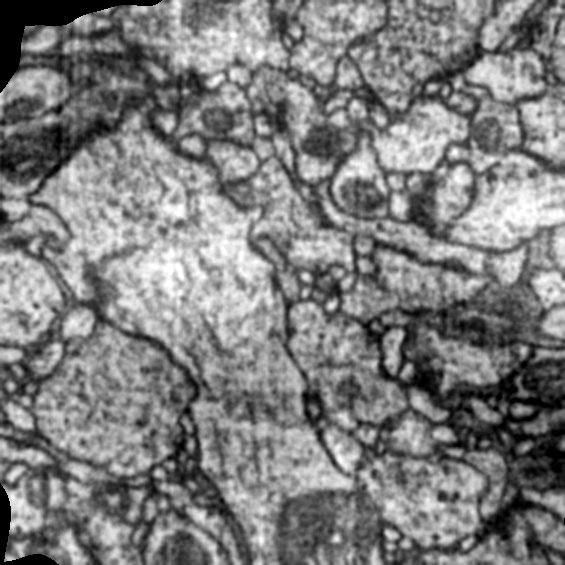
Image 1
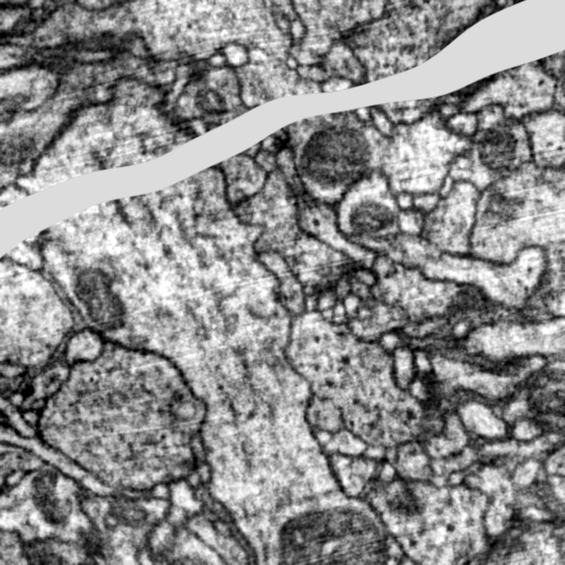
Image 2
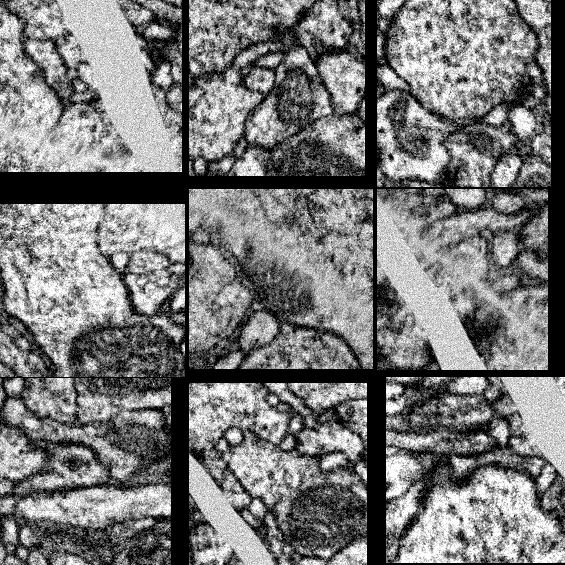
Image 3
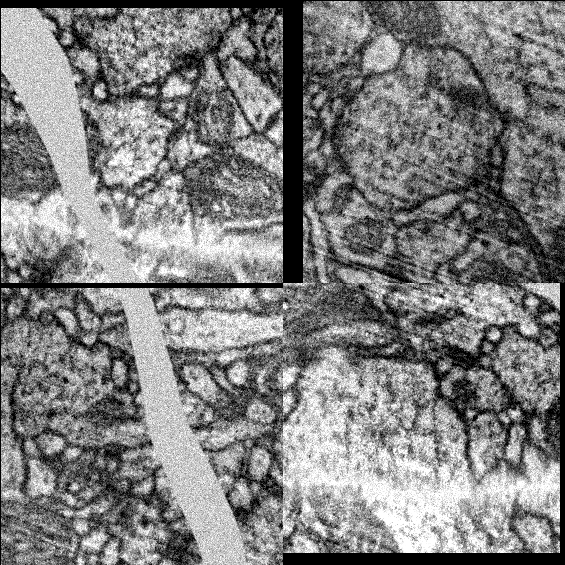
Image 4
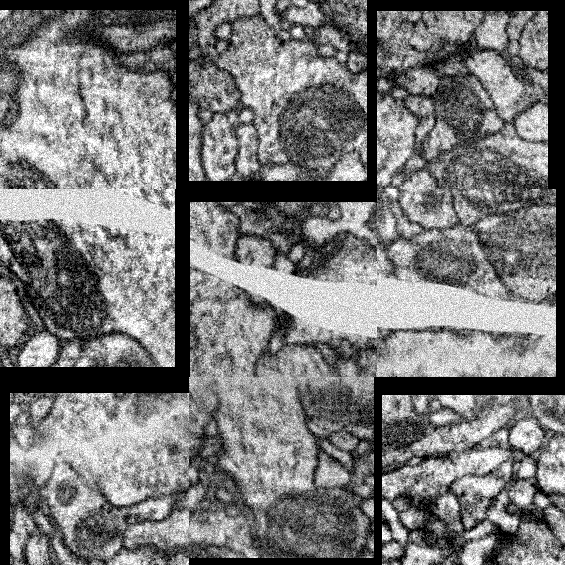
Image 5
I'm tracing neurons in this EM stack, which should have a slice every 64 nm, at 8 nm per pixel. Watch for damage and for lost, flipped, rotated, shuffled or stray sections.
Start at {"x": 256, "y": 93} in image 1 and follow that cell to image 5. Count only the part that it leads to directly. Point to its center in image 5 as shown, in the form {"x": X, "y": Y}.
{"x": 308, "y": 109}

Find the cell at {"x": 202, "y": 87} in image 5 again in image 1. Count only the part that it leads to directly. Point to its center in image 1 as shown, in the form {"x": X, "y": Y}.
{"x": 224, "y": 114}

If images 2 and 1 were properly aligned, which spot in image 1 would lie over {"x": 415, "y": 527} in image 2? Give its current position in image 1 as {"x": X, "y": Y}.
{"x": 407, "y": 507}

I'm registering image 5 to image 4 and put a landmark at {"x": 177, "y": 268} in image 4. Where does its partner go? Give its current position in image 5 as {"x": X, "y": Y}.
{"x": 417, "y": 249}

